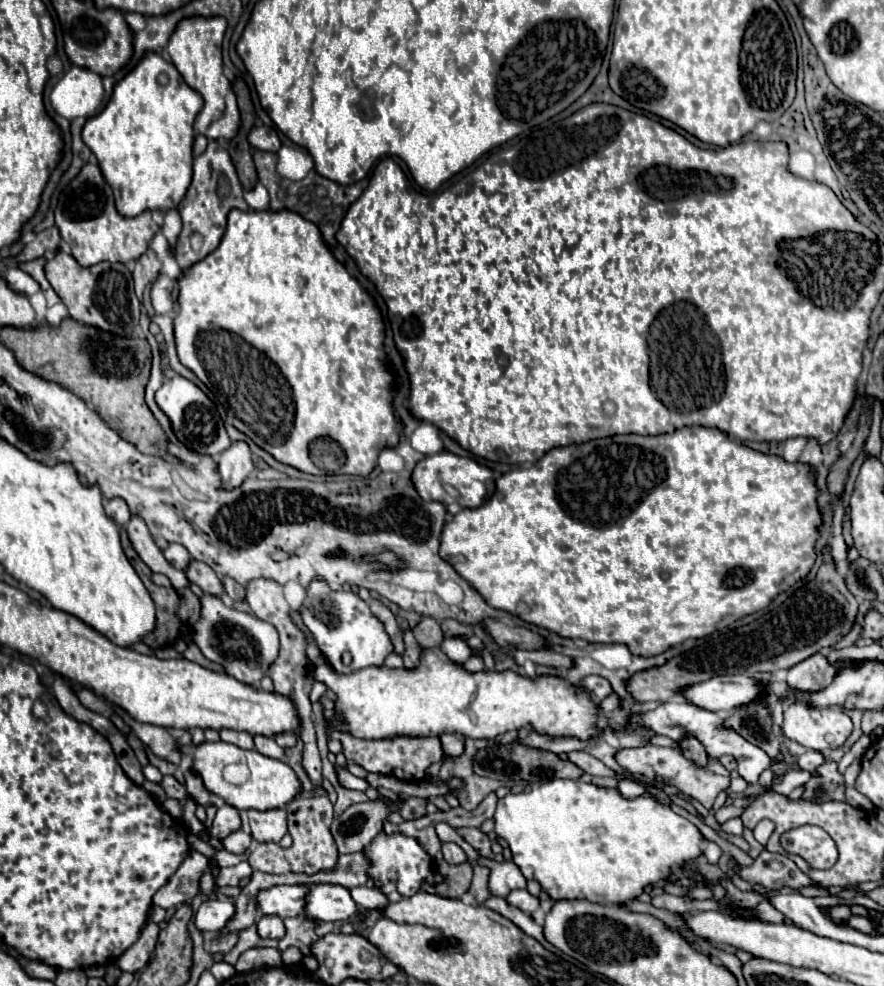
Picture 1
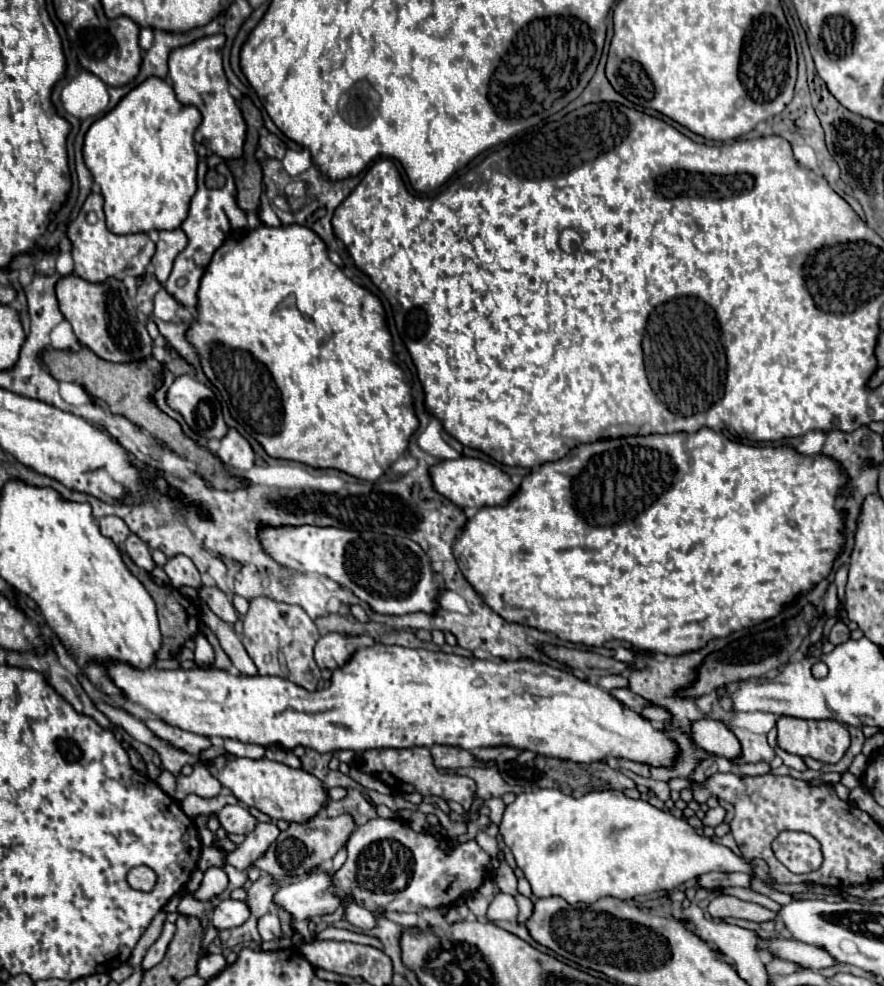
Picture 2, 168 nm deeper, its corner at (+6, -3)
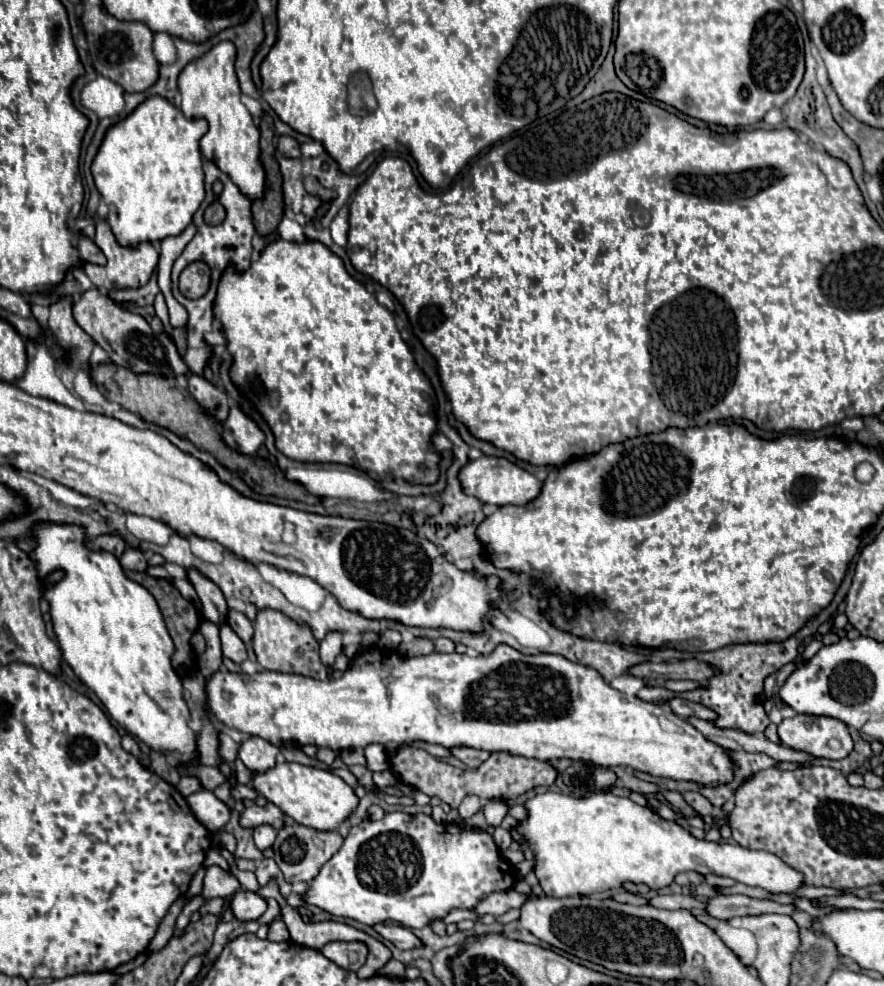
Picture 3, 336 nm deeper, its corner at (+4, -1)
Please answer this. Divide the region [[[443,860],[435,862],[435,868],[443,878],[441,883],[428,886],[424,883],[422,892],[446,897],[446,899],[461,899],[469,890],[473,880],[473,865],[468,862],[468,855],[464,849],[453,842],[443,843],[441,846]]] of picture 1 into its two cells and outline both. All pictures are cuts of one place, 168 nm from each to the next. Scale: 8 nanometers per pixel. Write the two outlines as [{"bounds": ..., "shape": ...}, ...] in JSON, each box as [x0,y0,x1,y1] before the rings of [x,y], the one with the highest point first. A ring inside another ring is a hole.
[{"bounds":[441,842,468,865],"shape":[[[453,842],[443,843],[441,846],[441,853],[443,855],[443,861],[451,863],[452,865],[458,865],[459,863],[468,862],[468,855],[464,853],[464,849]]]},{"bounds":[422,860,473,899],"shape":[[[440,860],[435,862],[435,868],[443,881],[435,886],[428,886],[428,883],[424,883],[422,892],[426,891],[425,893],[446,897],[446,899],[461,899],[462,895],[469,890],[473,880],[473,865],[470,862],[452,865]]]}]

